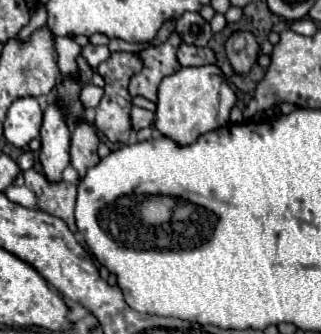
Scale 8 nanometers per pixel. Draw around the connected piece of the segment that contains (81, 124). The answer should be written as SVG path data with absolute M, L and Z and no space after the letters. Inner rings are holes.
M80 117L76 121L76 129L72 133L72 143L70 143L70 163L72 163L72 167L78 169L80 177L84 177L86 171L100 161L100 157L96 153L98 143L100 143L100 139L96 135L94 125Z

